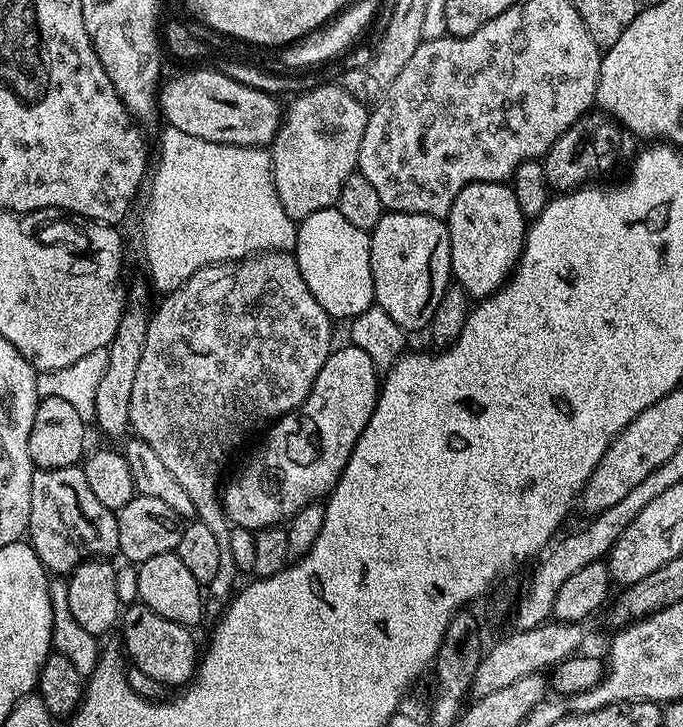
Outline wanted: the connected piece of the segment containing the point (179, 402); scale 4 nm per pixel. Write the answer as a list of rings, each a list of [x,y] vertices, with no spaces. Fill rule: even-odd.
[[[262,252],[239,262],[211,264],[202,270],[198,270],[182,287],[175,288],[161,300],[164,301],[157,308],[155,305],[148,322],[146,346],[142,346],[142,359],[138,362],[138,374],[134,378],[134,390],[130,394],[128,423],[135,439],[146,442],[148,446],[154,449],[158,458],[162,458],[163,464],[169,468],[170,474],[174,474],[174,478],[178,478],[178,482],[185,488],[186,494],[190,494],[190,502],[194,502],[196,516],[203,524],[210,526],[214,538],[218,538],[222,562],[218,566],[218,574],[211,582],[210,591],[212,591],[214,599],[224,602],[233,595],[234,589],[237,587],[238,573],[234,558],[230,554],[230,534],[233,525],[224,512],[220,467],[227,462],[228,455],[247,436],[254,435],[259,428],[261,430],[267,429],[269,425],[285,416],[287,412],[293,412],[298,406],[302,406],[302,402],[306,402],[306,398],[318,378],[318,370],[322,370],[326,358],[334,351],[334,343],[332,344],[334,321],[332,317],[326,314],[326,310],[322,310],[322,306],[318,306],[318,298],[314,298],[314,294],[310,294],[310,286],[306,286],[302,274],[298,270],[295,255],[288,252]]]

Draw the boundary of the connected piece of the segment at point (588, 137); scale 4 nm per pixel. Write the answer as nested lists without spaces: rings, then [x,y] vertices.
[[[589,110],[566,130],[550,146],[550,150],[542,157],[548,187],[553,193],[563,194],[581,187],[593,178],[608,178],[620,163],[631,161],[637,151],[638,144],[632,132],[624,124],[618,123],[607,112]]]

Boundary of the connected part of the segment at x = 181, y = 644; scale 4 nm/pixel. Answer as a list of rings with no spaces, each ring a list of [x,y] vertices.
[[[135,602],[123,609],[118,628],[124,631],[124,648],[128,651],[128,660],[150,678],[154,678],[154,682],[165,686],[184,686],[193,679],[198,667],[198,648],[196,652],[196,644],[188,633],[191,631],[185,625],[170,622],[170,618],[162,618],[162,614]]]

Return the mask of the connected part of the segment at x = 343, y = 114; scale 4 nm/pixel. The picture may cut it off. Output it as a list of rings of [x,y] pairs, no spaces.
[[[321,83],[317,88],[300,92],[293,100],[296,101],[289,108],[287,105],[280,128],[272,139],[270,155],[274,186],[278,190],[282,208],[292,220],[299,222],[318,210],[336,207],[342,186],[346,186],[346,178],[357,171],[358,150],[362,146],[362,134],[366,134],[369,109],[365,101],[354,98],[339,83]]]

